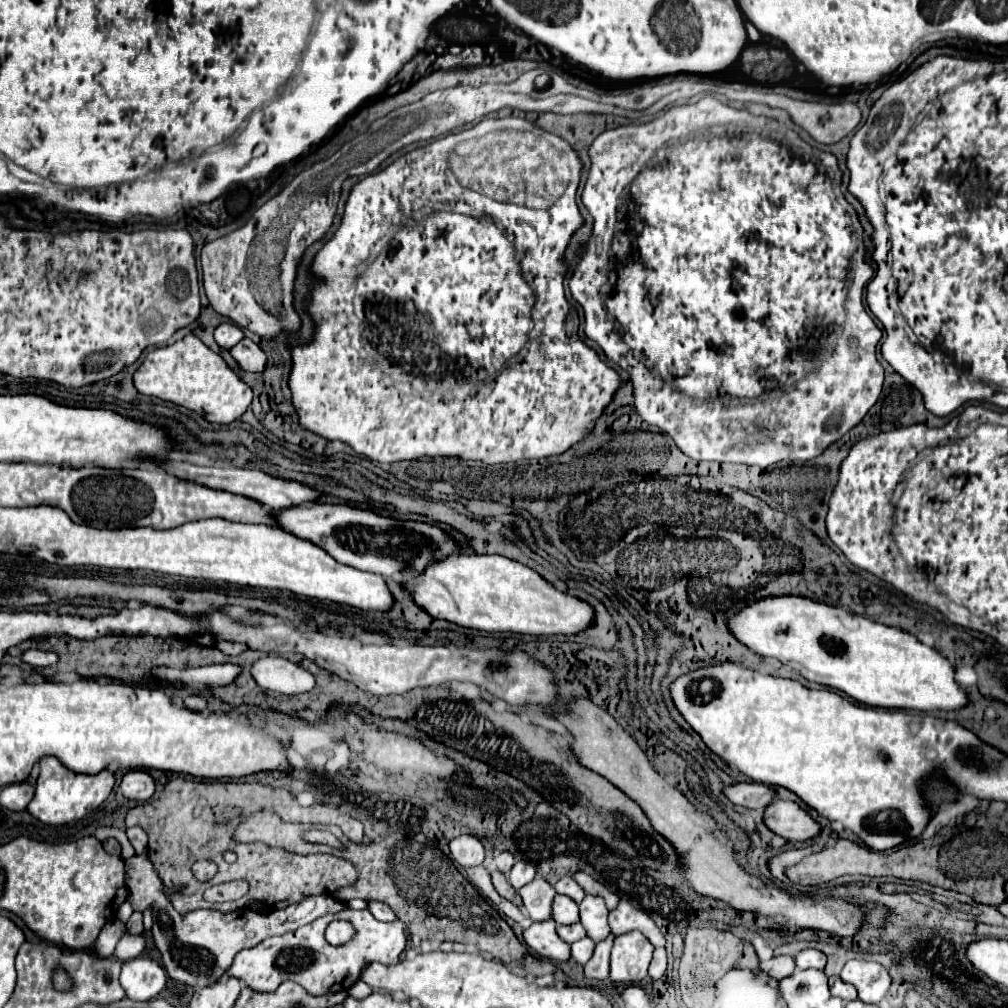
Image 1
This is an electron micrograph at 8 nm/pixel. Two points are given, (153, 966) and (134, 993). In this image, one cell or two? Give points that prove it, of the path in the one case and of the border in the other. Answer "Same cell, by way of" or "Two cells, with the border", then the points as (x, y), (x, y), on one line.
Same cell, by way of (139, 972)

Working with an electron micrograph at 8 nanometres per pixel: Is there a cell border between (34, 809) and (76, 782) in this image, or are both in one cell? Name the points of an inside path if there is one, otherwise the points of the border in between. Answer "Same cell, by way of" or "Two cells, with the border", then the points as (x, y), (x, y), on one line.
Same cell, by way of (35, 808), (51, 805), (71, 799)

